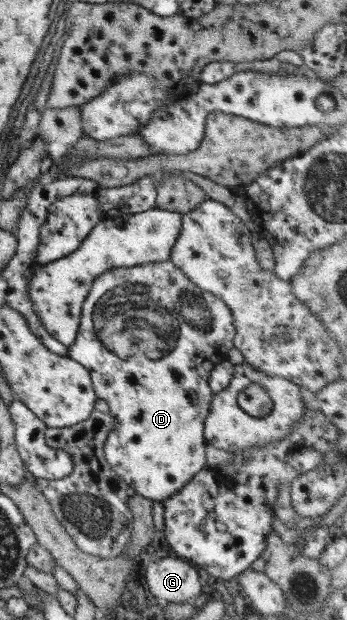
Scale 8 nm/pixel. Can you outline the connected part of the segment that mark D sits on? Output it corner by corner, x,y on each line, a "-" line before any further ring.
170,260
149,262
142,266
117,268
105,272
93,280
91,290
82,307
78,333
75,342
68,347
68,356
82,364
91,373
97,398
107,402
109,413
117,419
117,426
113,426
112,433
105,440
105,457
109,465
113,467
113,471
137,494
151,501
163,502
182,490
206,465
203,422
205,422
205,416
209,414
209,406
211,406
211,398
214,394
209,387
208,373
217,364
226,360
229,350
234,347
235,326
232,310
218,296
207,293
193,284
190,278
177,269

